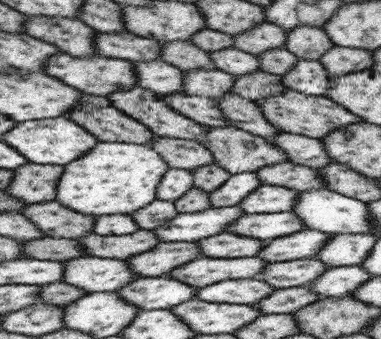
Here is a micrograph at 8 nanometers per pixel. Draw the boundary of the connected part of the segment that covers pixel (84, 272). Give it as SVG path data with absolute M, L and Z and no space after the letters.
M80 256L79 258L70 258L61 262L64 266L62 268L62 278L59 281L76 286L86 293L96 292L116 292L129 284L136 274L128 267L124 260L97 258L94 256Z

